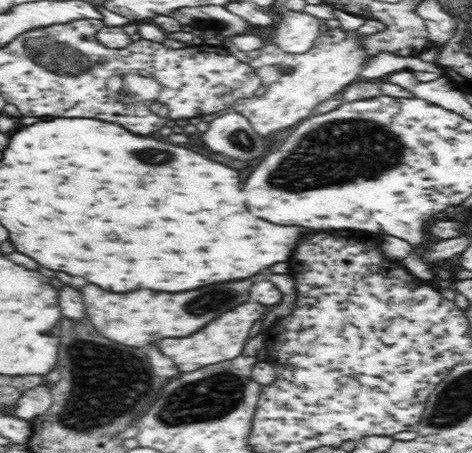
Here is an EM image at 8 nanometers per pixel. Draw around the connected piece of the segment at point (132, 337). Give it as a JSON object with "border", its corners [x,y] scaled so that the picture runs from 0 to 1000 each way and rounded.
{"border":[[[534,618],[487,623],[487,627],[449,627],[411,645],[381,645],[381,649],[352,649],[352,645],[314,645],[314,640],[284,640],[267,649],[220,645],[199,627],[174,636],[178,680],[195,711],[195,720],[225,746],[263,759],[301,768],[314,755],[331,755],[343,746],[373,746],[373,742],[403,742],[441,715],[449,702],[466,698],[466,689],[483,689],[500,671],[525,667],[525,636]]]}

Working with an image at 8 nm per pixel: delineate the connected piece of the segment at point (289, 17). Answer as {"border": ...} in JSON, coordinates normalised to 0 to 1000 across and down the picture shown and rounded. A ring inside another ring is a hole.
{"border":[[[600,22],[581,66],[581,97],[606,117],[642,117],[665,102],[680,77],[682,46],[644,24]]]}

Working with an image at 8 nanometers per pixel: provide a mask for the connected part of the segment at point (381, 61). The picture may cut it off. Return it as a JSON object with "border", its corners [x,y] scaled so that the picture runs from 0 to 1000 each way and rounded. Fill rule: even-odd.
{"border":[[[826,117],[801,119],[801,124],[788,124],[788,128],[780,132],[780,141],[771,146],[763,172],[780,177],[780,181],[797,181],[797,172],[809,172],[809,168],[822,168],[822,163],[843,157],[890,157],[903,150],[909,150],[909,146],[890,130],[890,126],[864,128]]]}

